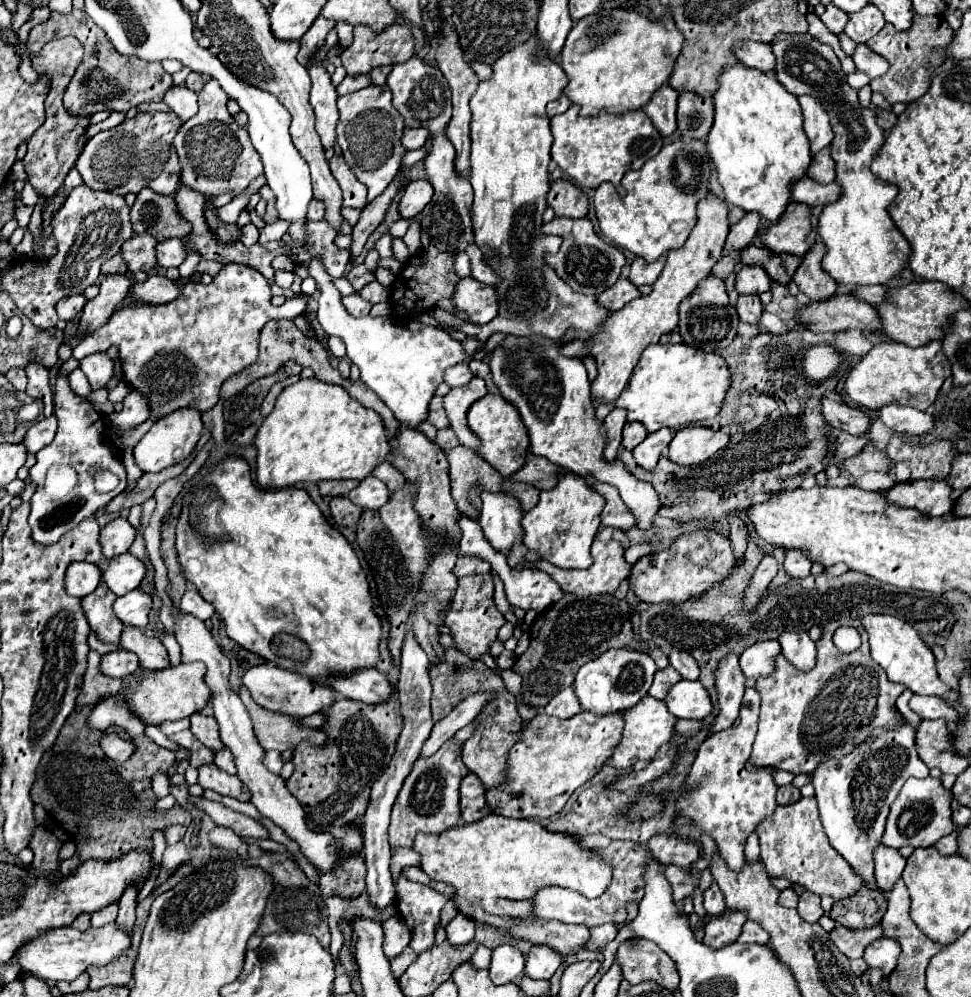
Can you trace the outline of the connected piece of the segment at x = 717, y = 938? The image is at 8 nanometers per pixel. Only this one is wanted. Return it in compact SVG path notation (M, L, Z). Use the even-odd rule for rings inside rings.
M726 911L724 915L708 921L708 925L704 927L704 943L716 949L736 941L746 919L748 917L742 911Z

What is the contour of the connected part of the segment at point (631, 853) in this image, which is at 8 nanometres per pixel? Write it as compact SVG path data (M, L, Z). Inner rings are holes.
M612 841L608 847L604 849L596 849L606 861L612 863L614 867L614 877L610 887L604 891L604 895L596 897L596 899L588 899L572 889L562 889L562 887L546 887L540 889L534 897L534 913L540 919L556 919L562 923L576 923L576 925L584 925L584 927L596 927L596 925L604 925L604 923L616 923L622 925L626 923L626 909L624 903L626 901L640 901L644 895L644 859L648 859L648 851L646 847L642 847L640 843L634 841Z

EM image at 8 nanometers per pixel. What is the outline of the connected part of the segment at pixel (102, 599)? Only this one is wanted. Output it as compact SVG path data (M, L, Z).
M102 581L102 585L94 593L90 593L82 599L82 607L84 607L86 619L92 627L92 631L96 633L96 637L102 643L116 643L118 645L124 625L112 611L114 599L116 599L116 595Z

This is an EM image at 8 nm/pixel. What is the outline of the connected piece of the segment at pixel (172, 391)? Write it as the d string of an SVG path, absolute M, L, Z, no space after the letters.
M236 263L224 265L210 285L190 281L184 285L182 295L166 305L132 303L130 307L118 309L110 317L110 323L96 329L86 339L82 339L72 349L72 355L76 359L82 359L92 351L102 351L108 349L110 345L118 345L120 359L122 359L122 381L128 383L130 389L146 395L150 417L160 419L184 407L204 413L216 405L222 383L256 361L260 329L272 319L294 319L296 315L302 315L308 303L308 295L302 297L298 295L298 297L288 297L284 305L274 307L270 303L270 297L272 297L270 281L262 273L258 273L248 265L236 265Z

